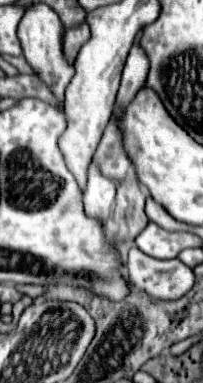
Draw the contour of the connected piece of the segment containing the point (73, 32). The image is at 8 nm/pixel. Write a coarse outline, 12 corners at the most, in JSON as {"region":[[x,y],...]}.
{"region":[[88,22],[64,28],[66,62],[76,60],[78,48],[90,38]]}

